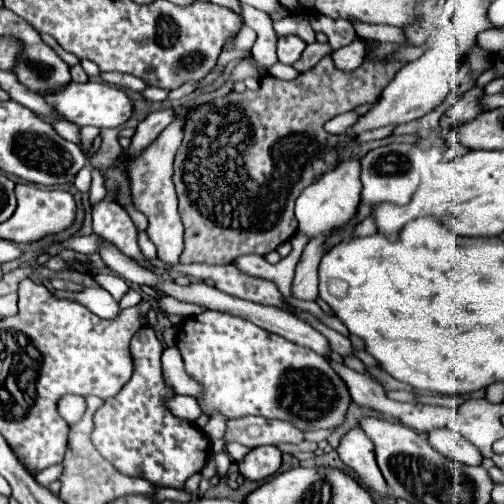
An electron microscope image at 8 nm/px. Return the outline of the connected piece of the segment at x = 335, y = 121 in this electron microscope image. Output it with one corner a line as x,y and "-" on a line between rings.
356,112
340,114
340,116
332,118
332,120
328,120
328,122
324,124
324,130
326,130
328,134
344,134
344,132
350,128
350,124
354,124
354,120
358,120
358,114
356,114

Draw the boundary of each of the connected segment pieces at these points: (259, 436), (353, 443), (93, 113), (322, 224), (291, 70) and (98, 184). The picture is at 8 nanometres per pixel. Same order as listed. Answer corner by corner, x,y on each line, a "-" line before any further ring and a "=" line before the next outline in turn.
244,416
226,422
224,442
240,442
248,448
264,446
264,444
300,444
304,440
302,430
294,428
292,424
280,420
266,420
262,416
=
354,428
346,436
342,436
338,454
340,460
356,474
356,478
364,488
378,494
380,498
388,496
388,484
382,478
374,460
374,446
360,428
=
70,82
66,88
52,90
46,94
46,102
54,106
66,120
78,124
78,126
96,126
96,128
118,128
130,120
134,114
134,102
130,96
116,86
104,84
104,82
86,82
76,84
=
356,156
356,158
350,158
350,160
342,162
338,168
324,174
320,178
320,182
310,184
300,194
300,198
296,200
298,230
302,230
310,238
314,238
318,234
330,232
330,230
346,224
354,216
354,212
356,212
356,208
360,204
360,192
362,192
362,180
360,180
362,164
360,164
360,160
362,160
362,156
360,158
=
274,64
270,70
268,70
272,76
280,78
280,80
294,80
300,72
294,68
294,66
284,66
284,64
=
98,170
92,172
92,188
90,188
90,206
96,206
102,198
106,196
106,188
104,188
104,178

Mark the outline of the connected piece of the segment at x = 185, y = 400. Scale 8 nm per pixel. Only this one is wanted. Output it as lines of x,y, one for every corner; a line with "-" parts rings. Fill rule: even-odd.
174,396
172,400
168,400
168,404
170,404
170,410
174,410
178,418
184,418
190,422
196,422
198,416
202,414
192,396

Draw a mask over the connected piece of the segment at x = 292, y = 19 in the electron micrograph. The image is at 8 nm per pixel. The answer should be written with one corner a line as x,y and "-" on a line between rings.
293,13
281,20
274,21
273,28
278,37
293,34
300,36
307,44
316,41
316,33
303,13

